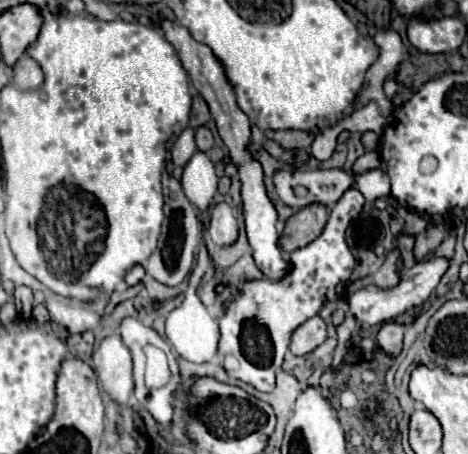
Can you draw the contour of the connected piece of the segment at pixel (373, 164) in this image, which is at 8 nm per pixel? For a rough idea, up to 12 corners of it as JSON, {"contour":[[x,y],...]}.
{"contour":[[376,151],[364,153],[352,165],[352,175],[380,167]]}

